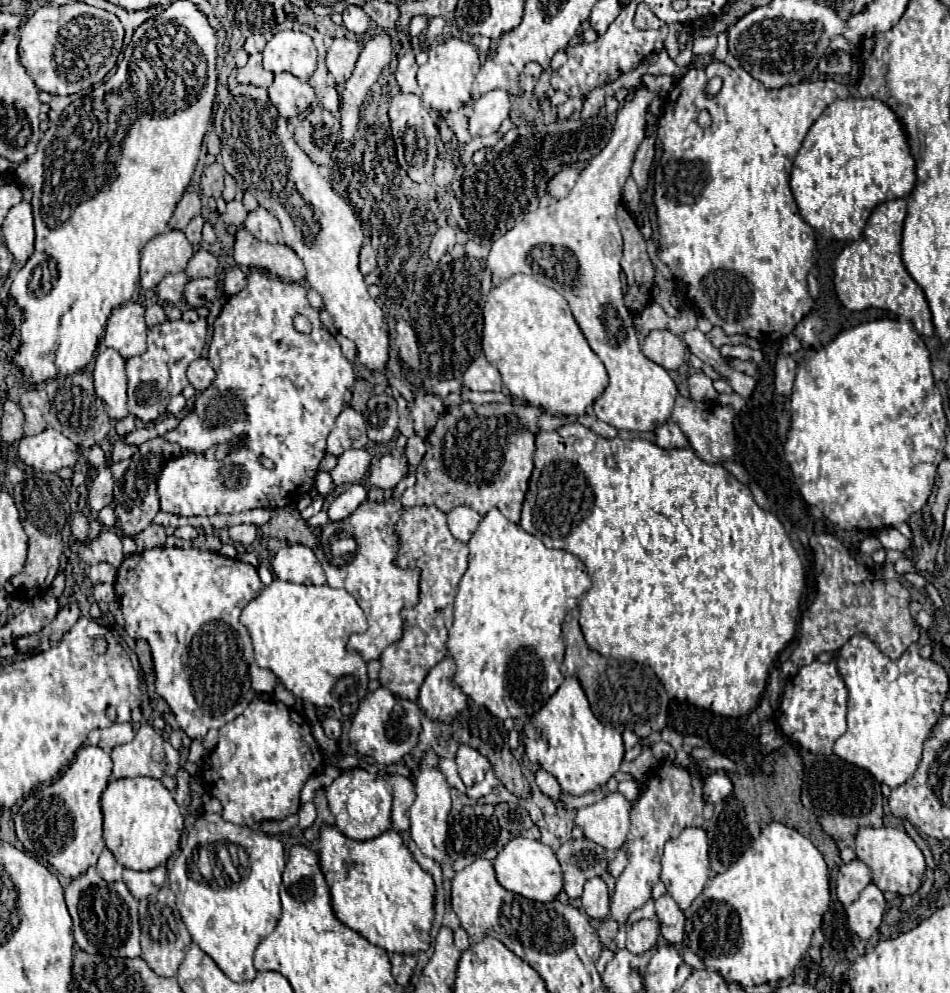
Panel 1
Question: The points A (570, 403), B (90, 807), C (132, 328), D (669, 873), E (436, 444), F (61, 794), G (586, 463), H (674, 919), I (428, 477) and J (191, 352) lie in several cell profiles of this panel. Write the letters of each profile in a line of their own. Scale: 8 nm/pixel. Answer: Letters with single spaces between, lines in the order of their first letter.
A
B F
C
D
E I
G
H
J

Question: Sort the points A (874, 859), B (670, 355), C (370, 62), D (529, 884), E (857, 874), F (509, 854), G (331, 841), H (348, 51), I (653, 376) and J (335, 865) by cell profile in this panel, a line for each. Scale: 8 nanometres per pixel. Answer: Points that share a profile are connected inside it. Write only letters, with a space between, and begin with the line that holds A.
A
B
C
D F
E
G J
H
I

